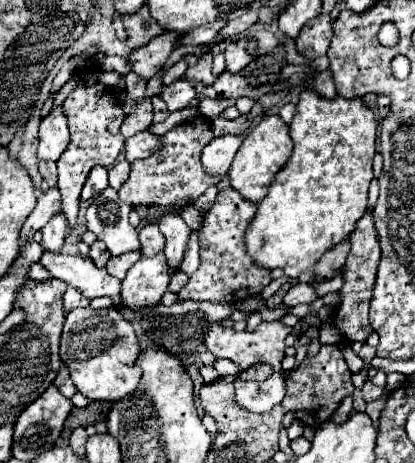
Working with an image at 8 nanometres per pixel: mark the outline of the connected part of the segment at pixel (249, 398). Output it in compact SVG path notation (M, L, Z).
M274 372L264 382L236 380L236 404L248 412L270 412L286 394L282 372Z

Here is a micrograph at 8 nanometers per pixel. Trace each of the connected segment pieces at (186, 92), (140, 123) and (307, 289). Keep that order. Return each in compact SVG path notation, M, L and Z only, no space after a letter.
M178 80L178 82L170 84L170 86L164 86L160 96L166 102L168 110L174 112L174 110L186 108L196 98L196 90L188 80Z
M146 96L144 100L136 102L130 110L130 114L126 114L120 132L124 138L130 138L142 130L146 130L152 124L152 98Z
M296 284L286 292L282 304L286 304L290 308L290 306L296 306L296 304L310 304L314 298L316 298L316 292L314 292L312 286Z

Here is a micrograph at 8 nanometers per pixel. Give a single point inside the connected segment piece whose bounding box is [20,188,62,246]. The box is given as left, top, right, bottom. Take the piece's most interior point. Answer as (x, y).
(49, 204)

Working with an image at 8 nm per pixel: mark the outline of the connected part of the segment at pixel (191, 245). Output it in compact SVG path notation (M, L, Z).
M196 232L190 234L190 240L188 240L188 246L186 246L186 252L184 252L184 258L180 262L180 270L186 272L186 274L192 274L200 264L200 258L198 258L198 236Z

